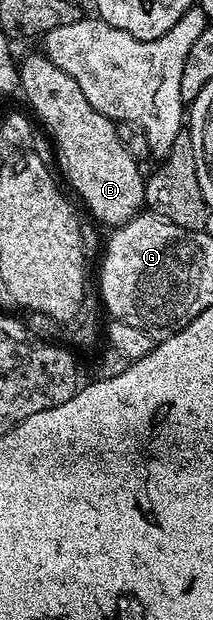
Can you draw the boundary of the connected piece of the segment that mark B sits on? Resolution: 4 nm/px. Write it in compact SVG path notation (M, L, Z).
M46 54L39 56L27 56L18 65L19 88L27 95L27 100L31 103L34 119L55 139L55 152L63 156L63 168L67 171L67 180L71 183L71 188L83 199L83 204L100 220L103 224L118 226L127 220L138 216L144 207L143 185L145 183L144 173L139 173L139 164L135 161L135 156L123 145L123 140L119 137L116 121L110 120L105 114L93 110L89 106L89 98L81 94L81 86L61 70L61 66L53 66L49 62Z

